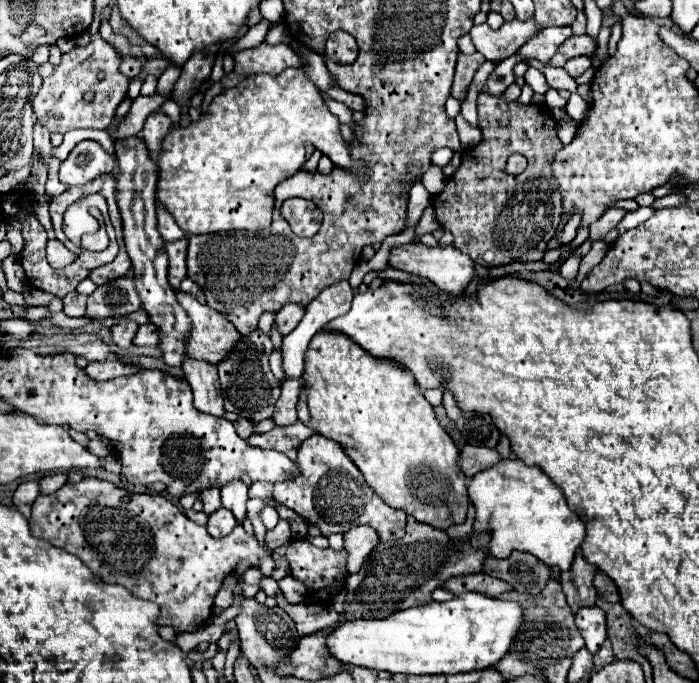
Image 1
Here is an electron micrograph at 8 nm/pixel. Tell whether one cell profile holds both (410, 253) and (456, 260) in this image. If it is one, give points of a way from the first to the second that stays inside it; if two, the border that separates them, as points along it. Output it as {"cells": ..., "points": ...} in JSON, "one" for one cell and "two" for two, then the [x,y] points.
{"cells":"one","points":[[433,258]]}

